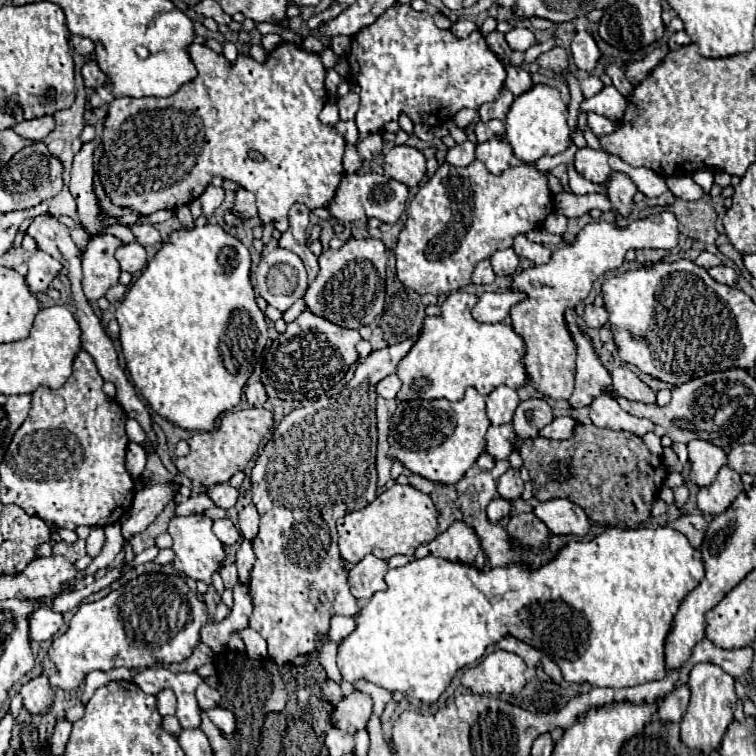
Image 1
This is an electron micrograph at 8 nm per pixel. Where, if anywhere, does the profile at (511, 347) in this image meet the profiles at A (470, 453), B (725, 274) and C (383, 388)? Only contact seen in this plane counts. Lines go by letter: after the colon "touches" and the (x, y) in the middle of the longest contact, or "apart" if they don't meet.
A: touches (445, 398)
B: apart
C: touches (400, 384)

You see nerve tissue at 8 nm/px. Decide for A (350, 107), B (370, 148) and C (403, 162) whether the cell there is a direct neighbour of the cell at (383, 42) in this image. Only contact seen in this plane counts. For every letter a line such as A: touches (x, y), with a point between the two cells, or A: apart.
A: touches (358, 106)
B: touches (371, 133)
C: apart

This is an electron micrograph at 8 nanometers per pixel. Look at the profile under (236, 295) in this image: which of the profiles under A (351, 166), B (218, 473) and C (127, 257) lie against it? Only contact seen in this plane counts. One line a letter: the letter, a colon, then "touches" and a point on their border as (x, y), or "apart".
A: apart
B: touches (217, 422)
C: touches (141, 271)

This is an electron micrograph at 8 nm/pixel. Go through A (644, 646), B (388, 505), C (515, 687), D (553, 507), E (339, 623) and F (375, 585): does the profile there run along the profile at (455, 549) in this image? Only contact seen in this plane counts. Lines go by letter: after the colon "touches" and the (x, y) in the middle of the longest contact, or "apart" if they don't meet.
A: touches (451, 560)
B: touches (424, 543)
C: apart
D: apart
E: apart
F: apart

